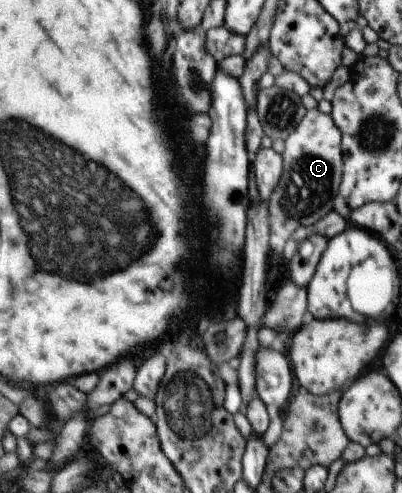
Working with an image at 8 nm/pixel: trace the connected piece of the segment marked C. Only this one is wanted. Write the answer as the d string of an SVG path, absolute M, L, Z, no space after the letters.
M316 107L305 109L296 128L283 140L282 176L269 198L269 248L280 255L286 240L297 226L312 226L332 210L341 181L343 152L341 132L331 115L320 113Z

